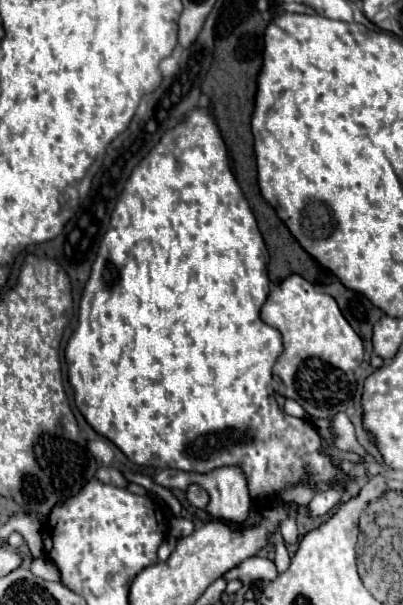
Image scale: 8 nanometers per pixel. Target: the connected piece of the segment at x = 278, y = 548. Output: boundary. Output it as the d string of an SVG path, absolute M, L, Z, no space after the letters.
M282 542L274 546L274 564L279 574L286 572L290 566L290 554Z

